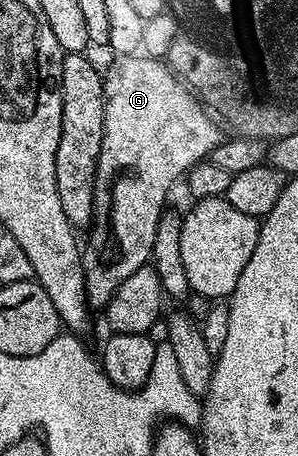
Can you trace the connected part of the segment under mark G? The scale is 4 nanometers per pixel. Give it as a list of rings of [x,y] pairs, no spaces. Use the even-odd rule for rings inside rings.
[[[140,53],[121,55],[110,65],[109,72],[104,72],[103,82],[103,145],[99,149],[97,176],[93,186],[93,218],[88,228],[89,240],[86,243],[84,240],[81,252],[85,292],[93,309],[105,309],[123,281],[152,260],[155,229],[166,210],[165,198],[169,190],[180,179],[182,182],[183,176],[198,163],[206,160],[223,138],[223,132],[213,124],[213,115],[206,108],[190,102],[186,88],[173,71],[156,59],[147,59]]]

